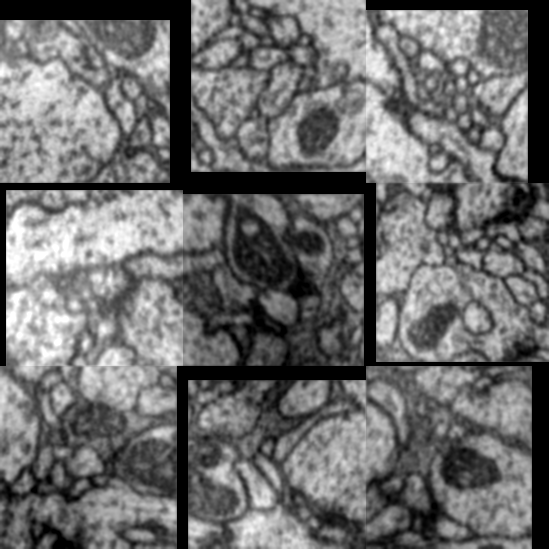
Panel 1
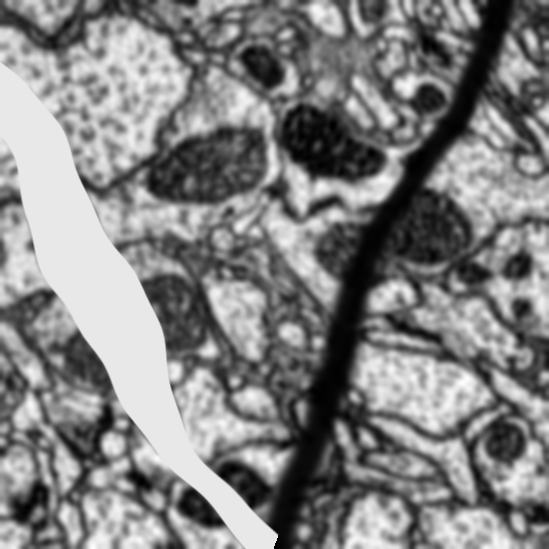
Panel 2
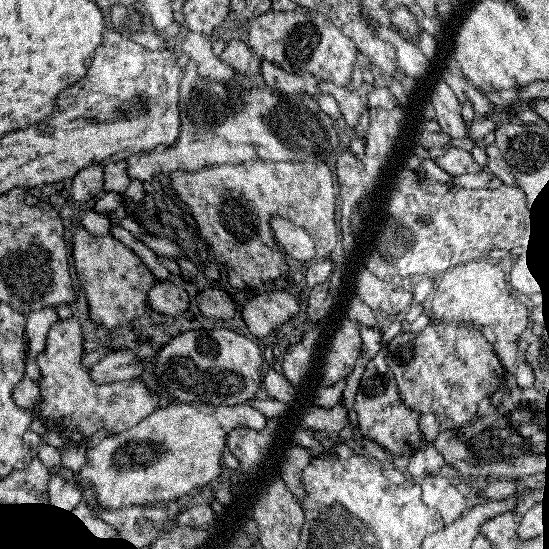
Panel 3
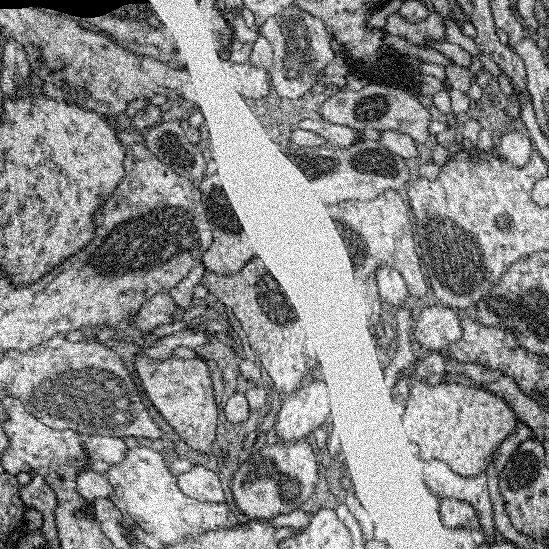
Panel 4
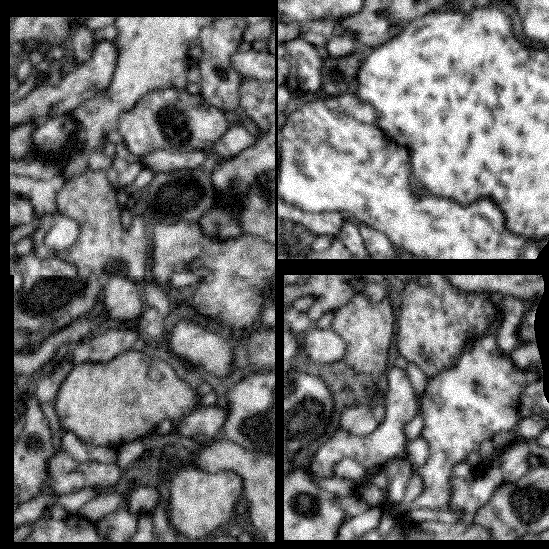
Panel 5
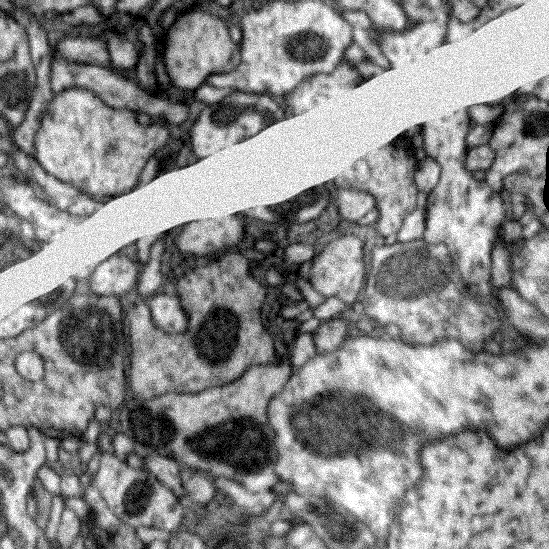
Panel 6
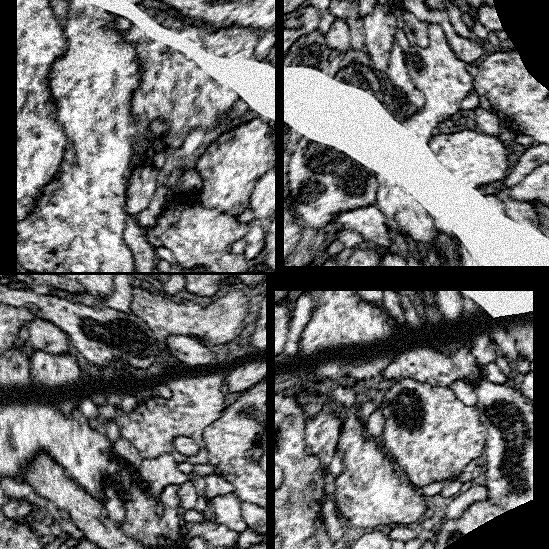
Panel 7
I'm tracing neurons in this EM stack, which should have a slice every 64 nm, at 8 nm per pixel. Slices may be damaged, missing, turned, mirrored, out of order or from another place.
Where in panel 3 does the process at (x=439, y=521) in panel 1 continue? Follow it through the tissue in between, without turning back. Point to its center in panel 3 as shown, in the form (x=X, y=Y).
(x=428, y=426)

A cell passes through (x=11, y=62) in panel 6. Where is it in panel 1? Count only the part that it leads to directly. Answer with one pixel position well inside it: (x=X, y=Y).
(x=415, y=493)

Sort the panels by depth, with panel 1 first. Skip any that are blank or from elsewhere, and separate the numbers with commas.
1, 7, 5, 3, 6, 4, 2

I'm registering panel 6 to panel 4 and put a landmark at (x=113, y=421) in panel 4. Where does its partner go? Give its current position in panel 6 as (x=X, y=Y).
(x=397, y=252)

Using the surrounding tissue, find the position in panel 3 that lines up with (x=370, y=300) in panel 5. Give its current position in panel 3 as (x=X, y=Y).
(x=100, y=240)

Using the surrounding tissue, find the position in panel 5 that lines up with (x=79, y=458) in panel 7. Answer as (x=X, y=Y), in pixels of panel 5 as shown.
(x=89, y=113)

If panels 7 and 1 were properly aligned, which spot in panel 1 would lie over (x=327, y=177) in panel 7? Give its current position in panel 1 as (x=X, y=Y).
(x=205, y=475)

